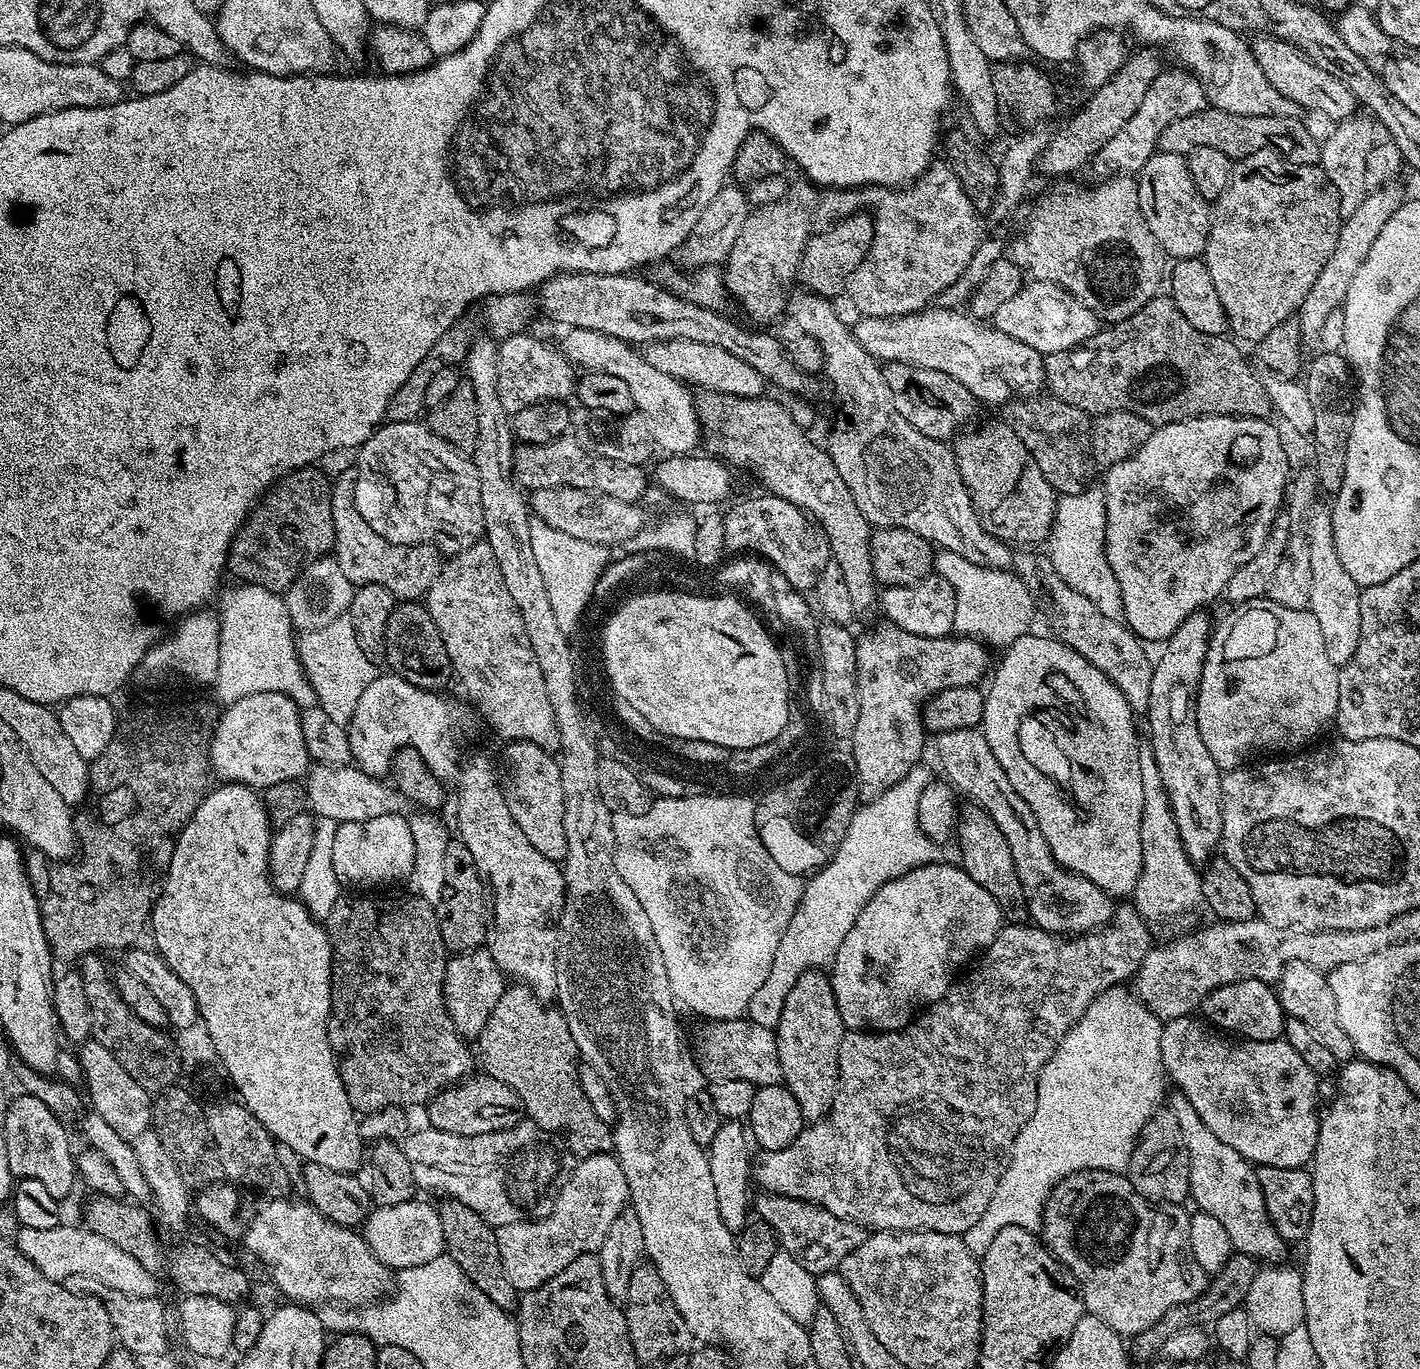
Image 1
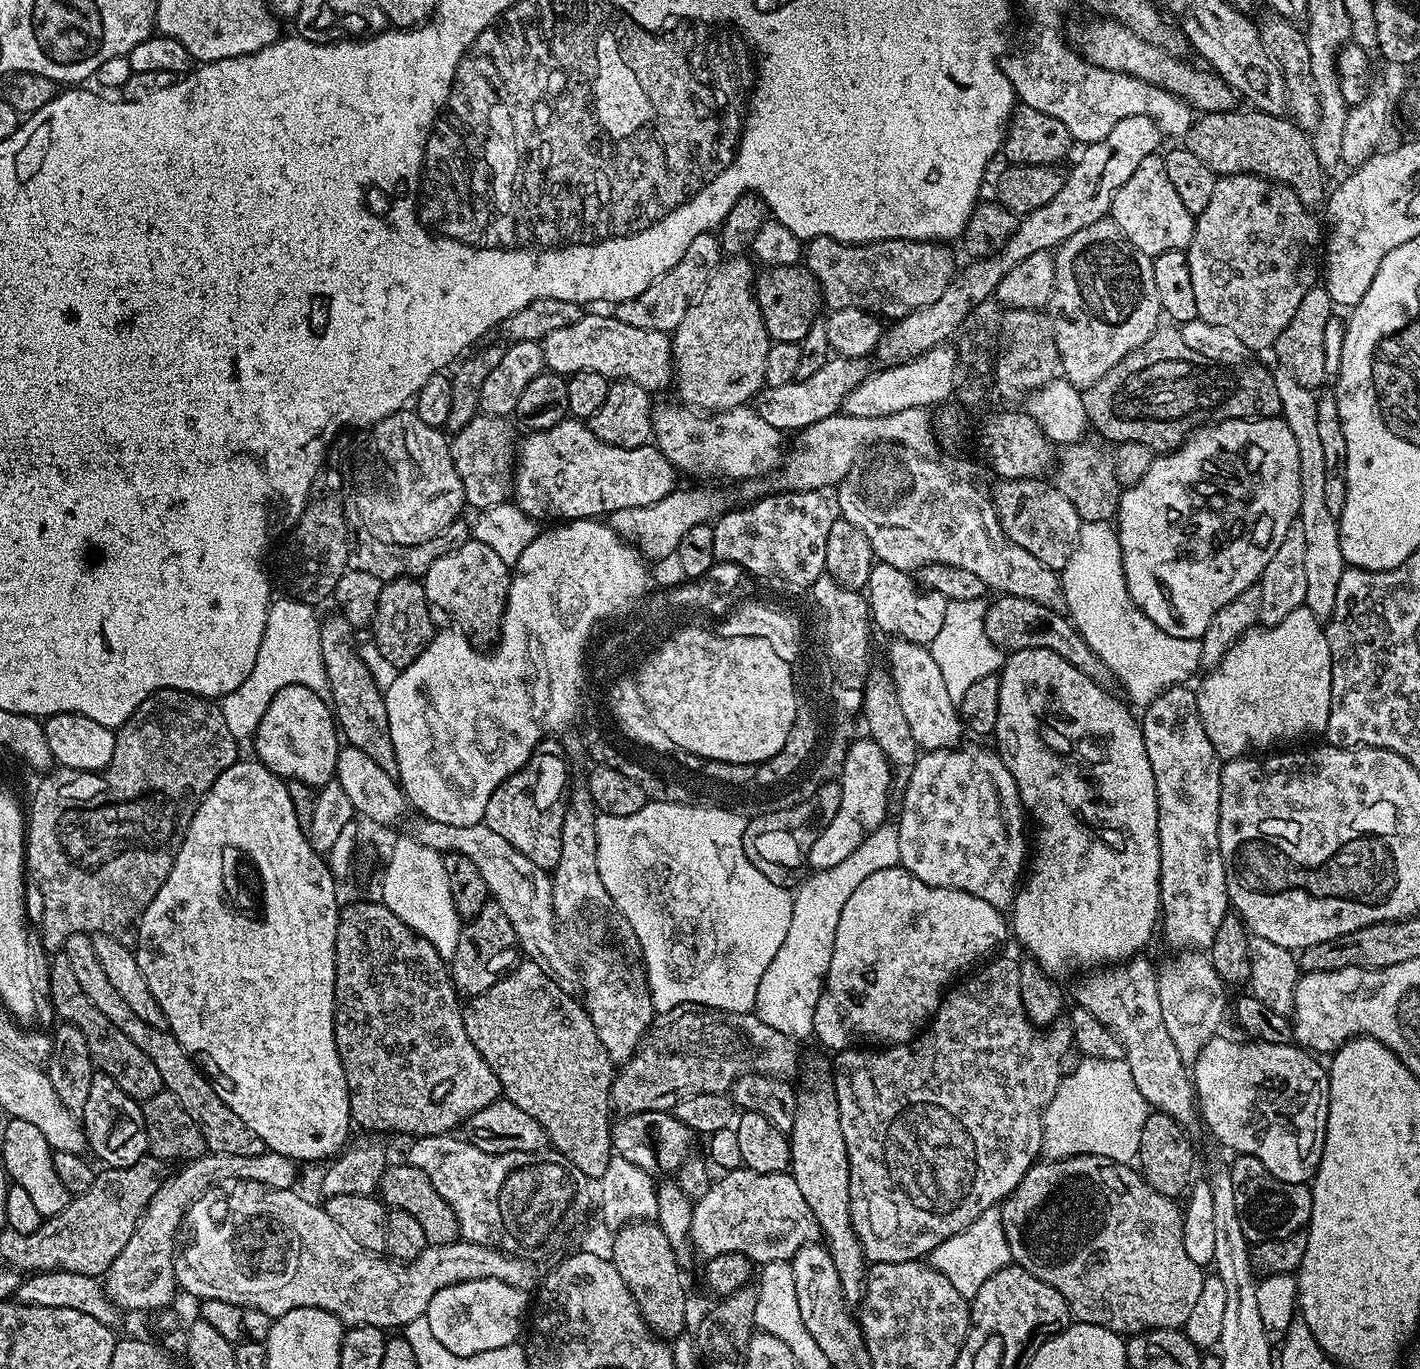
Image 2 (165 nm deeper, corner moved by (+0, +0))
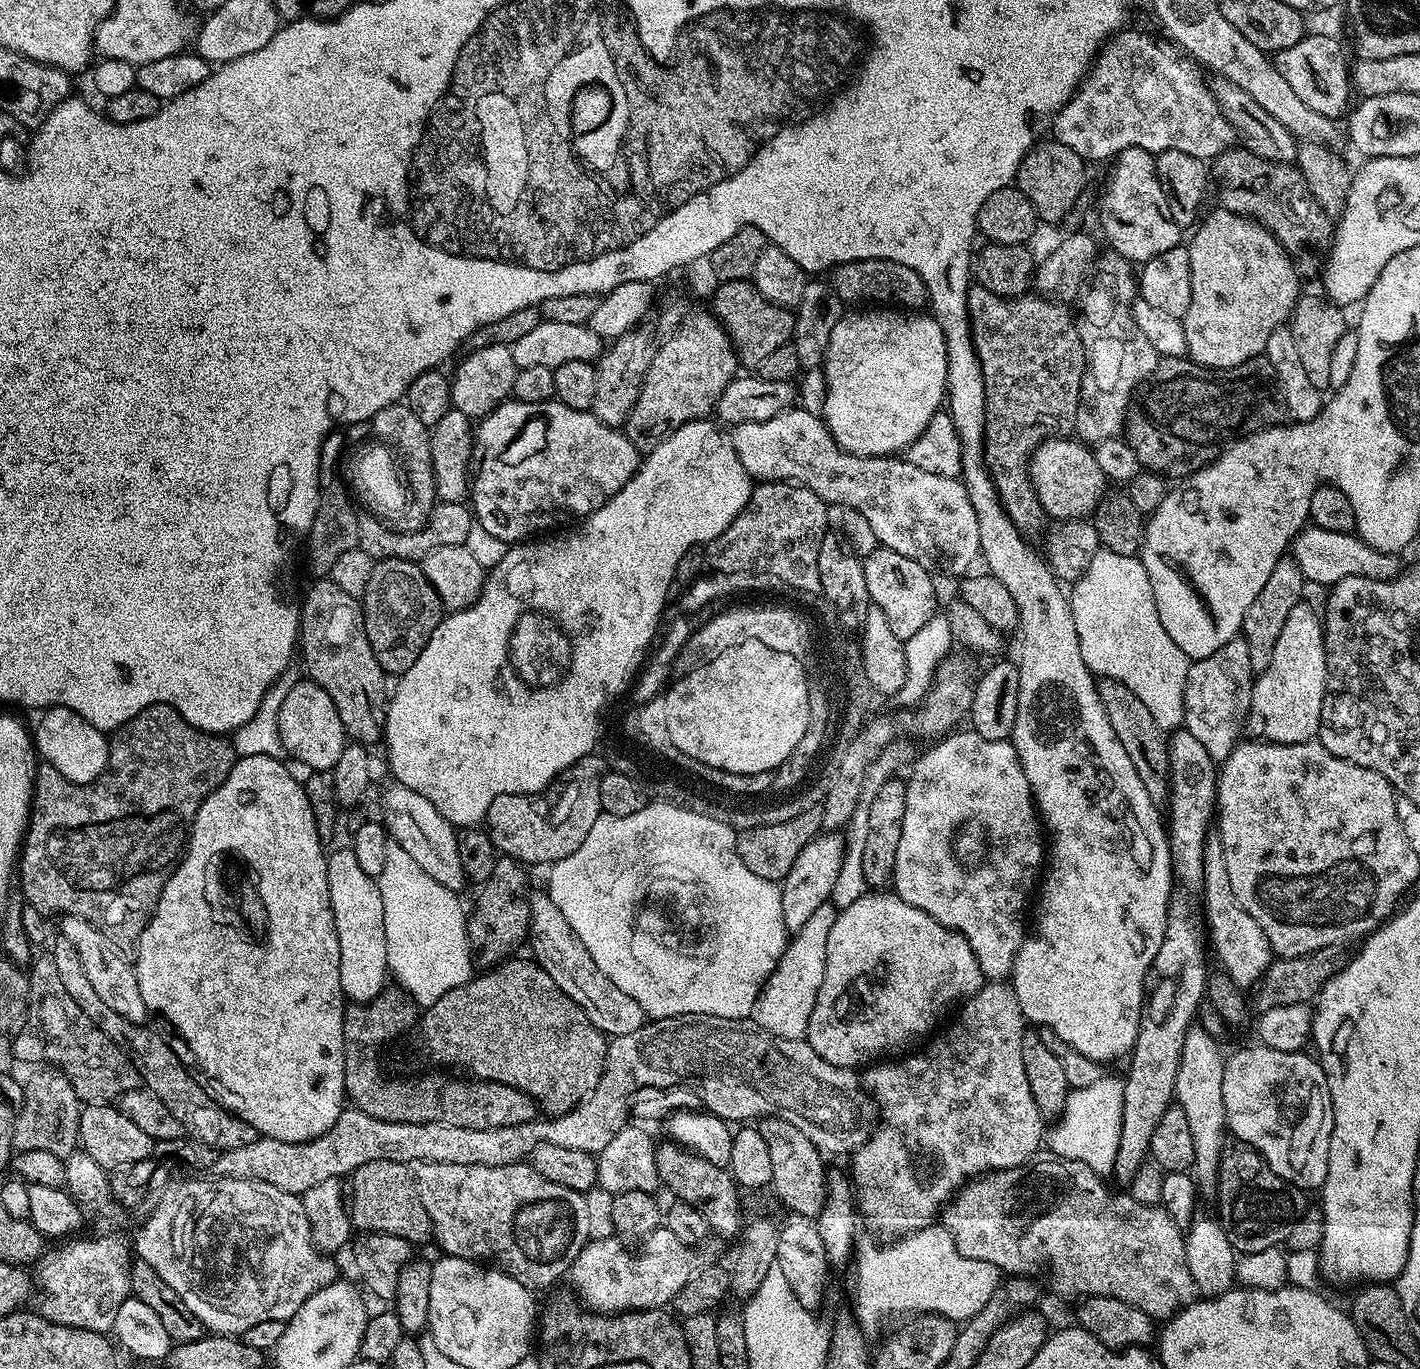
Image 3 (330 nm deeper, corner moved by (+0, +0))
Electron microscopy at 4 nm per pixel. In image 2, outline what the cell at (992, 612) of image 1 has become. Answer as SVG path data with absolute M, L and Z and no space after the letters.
M982 598L949 601L945 621L934 642L929 645L929 652L942 673L950 700L955 704L960 702L971 683L995 675L1003 667L1003 651L996 647L985 632L986 612L987 603Z

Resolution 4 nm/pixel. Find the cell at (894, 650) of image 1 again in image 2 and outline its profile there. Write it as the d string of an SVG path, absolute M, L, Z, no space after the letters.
M856 738L848 745L839 786L842 790L842 802L838 802L834 818L830 818L821 828L814 846L810 846L808 851L807 867L810 866L809 869L817 872L830 866L838 866L838 862L842 862L847 855L854 854L854 850L862 846L866 837L874 830L878 830L887 819L888 792L893 791L892 766L871 738Z

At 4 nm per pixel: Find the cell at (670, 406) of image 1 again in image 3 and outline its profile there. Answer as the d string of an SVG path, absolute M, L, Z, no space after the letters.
M793 406L762 422L737 424L730 435L734 450L749 476L760 482L795 482L814 490L814 494L822 497L829 506L841 504L841 509L860 512L870 522L871 530L883 547L906 554L906 558L933 573L949 572L955 578L963 577L980 556L978 518L974 514L974 506L970 506L963 483L957 477L930 474L930 470L914 466L907 458L856 456L852 452L844 452L832 440L821 417L801 406Z

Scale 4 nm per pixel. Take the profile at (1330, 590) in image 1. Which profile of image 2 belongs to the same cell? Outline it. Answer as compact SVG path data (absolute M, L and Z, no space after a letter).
M1280 366L1274 372L1274 386L1278 386L1278 399L1282 401L1280 416L1290 426L1290 434L1294 434L1294 442L1298 446L1298 474L1300 475L1300 514L1302 531L1306 537L1306 598L1304 607L1309 608L1322 622L1327 621L1334 610L1334 602L1338 598L1338 582L1342 582L1342 574L1346 567L1342 546L1340 545L1340 525L1338 518L1330 514L1326 506L1326 457L1322 451L1322 437L1318 434L1318 396L1313 389L1302 386L1298 378L1287 368Z

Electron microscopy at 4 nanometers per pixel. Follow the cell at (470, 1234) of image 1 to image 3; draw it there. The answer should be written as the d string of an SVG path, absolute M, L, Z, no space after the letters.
M375 1160L358 1166L358 1170L350 1177L350 1217L353 1229L361 1233L381 1232L407 1240L413 1246L424 1244L433 1239L432 1219L426 1212L425 1199L416 1182L413 1169L407 1163L398 1160Z

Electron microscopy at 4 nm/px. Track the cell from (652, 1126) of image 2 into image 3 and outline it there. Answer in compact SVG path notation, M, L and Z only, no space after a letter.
M675 1142L661 1143L656 1150L656 1165L660 1175L660 1183L669 1188L677 1200L685 1200L694 1204L708 1219L709 1229L720 1236L739 1237L742 1232L740 1224L740 1196L738 1185L723 1167L708 1161L704 1156L681 1147Z

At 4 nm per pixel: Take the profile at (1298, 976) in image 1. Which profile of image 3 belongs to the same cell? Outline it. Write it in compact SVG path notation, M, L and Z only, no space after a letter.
M1209 839L1204 846L1204 883L1202 885L1204 891L1204 908L1202 904L1202 916L1206 922L1206 932L1210 937L1210 948L1216 951L1216 956L1221 960L1223 971L1236 985L1245 990L1252 990L1259 985L1261 978L1264 976L1265 970L1272 965L1274 953L1270 942L1266 938L1266 934L1262 930L1262 926L1258 926L1258 922L1254 922L1254 918L1250 918L1250 914L1246 914L1246 910L1242 910L1242 906L1234 898L1234 889L1230 887L1230 874L1226 874L1226 858L1224 851L1220 845L1219 839Z

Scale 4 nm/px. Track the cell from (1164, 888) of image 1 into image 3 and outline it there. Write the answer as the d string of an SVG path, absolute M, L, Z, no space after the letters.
M1192 1026L1188 1029L1178 1062L1178 1074L1176 1075L1175 1103L1182 1110L1186 1110L1186 1119L1190 1125L1190 1134L1194 1137L1194 1162L1191 1171L1201 1193L1215 1193L1216 1184L1220 1181L1220 1159L1226 1143L1226 1106L1222 1098L1222 1074L1224 1073L1225 1053L1220 1053L1220 1044L1204 1028Z

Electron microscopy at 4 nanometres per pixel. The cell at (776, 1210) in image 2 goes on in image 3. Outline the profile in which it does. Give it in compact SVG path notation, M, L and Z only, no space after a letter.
M666 1226L651 1232L636 1253L627 1252L615 1235L601 1240L589 1239L578 1258L572 1263L570 1277L580 1301L589 1311L616 1314L621 1310L664 1308L675 1301L676 1295L700 1271L702 1261L695 1247L680 1243L679 1238Z

